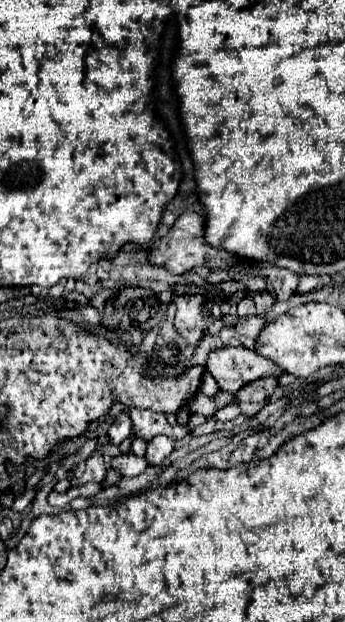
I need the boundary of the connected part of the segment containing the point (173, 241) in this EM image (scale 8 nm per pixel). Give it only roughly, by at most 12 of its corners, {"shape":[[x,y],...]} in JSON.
{"shape":[[180,215],[148,261],[178,275],[240,257],[204,241],[204,215]]}

